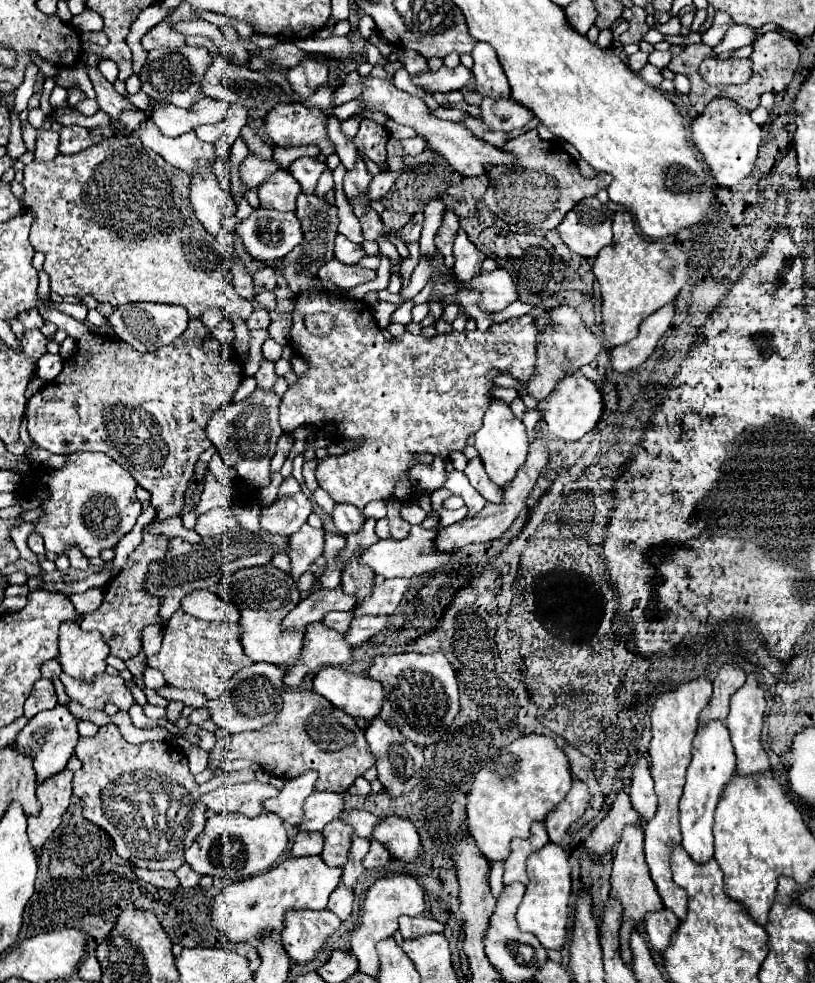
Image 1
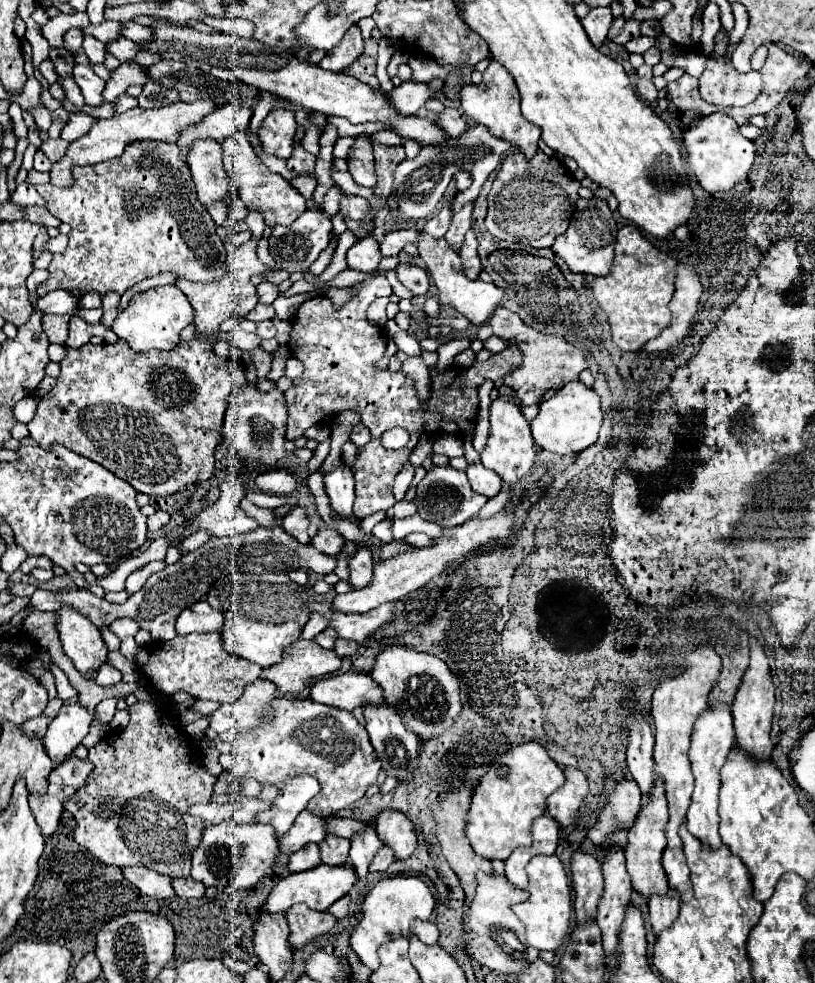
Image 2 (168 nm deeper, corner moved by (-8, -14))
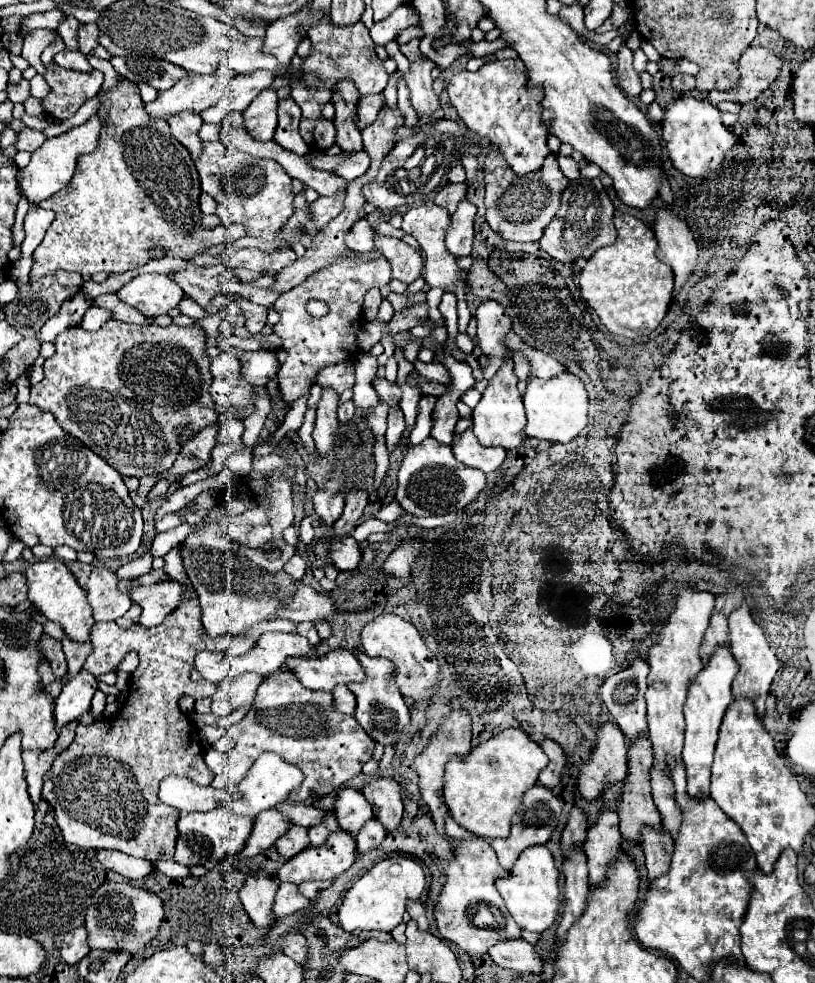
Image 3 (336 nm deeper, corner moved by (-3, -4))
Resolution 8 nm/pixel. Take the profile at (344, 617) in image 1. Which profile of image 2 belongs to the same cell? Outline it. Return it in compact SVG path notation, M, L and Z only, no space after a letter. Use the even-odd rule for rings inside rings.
M326 628L324 632L320 632L314 640L318 640L320 642L320 646L322 648L334 648L334 644L336 644L336 640L338 640L338 636L334 634L334 630L330 630L330 628Z

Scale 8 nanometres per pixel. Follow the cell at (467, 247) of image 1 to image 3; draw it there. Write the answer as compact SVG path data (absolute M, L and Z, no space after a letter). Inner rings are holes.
M465 198L459 202L457 210L451 214L451 224L447 228L445 242L453 256L469 256L471 254L475 212L477 212L477 206Z

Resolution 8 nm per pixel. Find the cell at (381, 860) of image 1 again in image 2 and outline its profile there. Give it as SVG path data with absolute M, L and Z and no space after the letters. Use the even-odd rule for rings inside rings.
M382 846L382 848L378 850L378 854L374 856L372 864L370 864L370 872L386 872L392 862L394 862L392 850L390 850L388 846Z

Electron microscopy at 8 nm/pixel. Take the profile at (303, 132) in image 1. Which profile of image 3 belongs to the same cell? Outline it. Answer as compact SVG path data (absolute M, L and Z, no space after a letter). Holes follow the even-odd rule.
M263 90L243 112L243 126L255 140L267 142L273 138L277 128L277 102L275 90Z

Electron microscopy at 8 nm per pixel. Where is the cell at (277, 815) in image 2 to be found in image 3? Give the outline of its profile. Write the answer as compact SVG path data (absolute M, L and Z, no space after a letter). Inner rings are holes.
M263 752L255 762L253 766L249 768L247 776L237 784L237 792L239 792L239 798L233 800L229 804L229 808L233 808L237 814L245 814L245 816L251 816L255 818L259 812L263 810L271 810L275 808L277 804L285 802L289 792L293 788L297 788L303 780L303 772L297 768L297 766L291 766L287 764L285 760L281 760L277 754L271 754L271 752Z

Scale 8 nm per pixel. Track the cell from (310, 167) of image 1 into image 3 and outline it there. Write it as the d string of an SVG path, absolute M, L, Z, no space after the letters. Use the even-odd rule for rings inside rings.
M293 98L279 100L277 114L279 114L279 122L277 122L277 132L275 132L273 140L277 144L281 144L285 150L291 150L291 152L295 152L299 156L309 154L311 148L303 142L303 138L299 134L301 108L295 104L295 100Z

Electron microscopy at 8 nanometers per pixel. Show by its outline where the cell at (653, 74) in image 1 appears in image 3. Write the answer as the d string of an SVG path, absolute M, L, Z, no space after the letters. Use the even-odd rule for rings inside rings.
M621 44L619 52L617 52L615 78L617 78L617 86L627 96L639 96L641 94L643 88L639 82L639 74L633 70L633 50L629 50L627 44Z

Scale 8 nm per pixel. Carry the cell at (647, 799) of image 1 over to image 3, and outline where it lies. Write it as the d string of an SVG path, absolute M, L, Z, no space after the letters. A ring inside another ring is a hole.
M635 658L631 662L631 666L627 666L625 670L613 674L611 678L607 678L601 686L601 700L607 706L609 714L613 716L613 720L619 724L619 728L623 730L623 734L633 740L637 736L643 736L647 732L647 712L645 712L645 690L647 690L647 674L649 674L649 664L643 658Z

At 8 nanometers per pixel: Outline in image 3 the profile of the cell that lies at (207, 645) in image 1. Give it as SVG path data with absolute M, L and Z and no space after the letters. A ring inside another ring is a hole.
M175 546L167 556L165 556L165 572L169 572L169 578L185 586L185 600L181 608L175 608L159 626L153 628L143 628L143 626L131 626L131 628L119 628L115 622L95 622L91 628L91 642L93 642L93 654L85 660L83 668L89 670L91 674L107 674L117 670L117 664L123 660L123 656L129 650L135 650L139 654L139 666L131 674L131 684L129 684L129 696L125 700L125 708L121 708L119 716L109 724L109 726L99 726L99 720L93 724L79 724L77 726L77 736L65 752L53 760L53 768L45 774L43 780L43 790L41 796L49 806L53 808L53 814L57 818L57 824L61 828L61 834L65 842L75 844L79 848L91 848L91 850L121 850L129 856L145 858L151 862L157 860L171 860L175 854L175 840L177 840L177 810L171 806L165 806L157 798L159 790L159 780L177 774L177 776L187 776L193 782L205 786L211 784L213 772L207 768L203 760L203 748L199 742L197 728L189 718L179 712L179 698L181 696L213 696L217 690L217 684L201 680L201 682L191 682L189 672L193 666L193 658L199 650L215 650L223 652L229 656L243 656L247 654L255 645L255 640L261 634L269 631L281 631L285 633L295 633L297 624L289 620L269 620L257 623L248 635L233 636L226 634L221 638L211 638L207 636L205 628L201 628L201 608L197 602L197 594L193 592L189 578L185 576L183 562L179 556L179 546ZM131 720L137 722L137 726L131 726ZM111 762L115 766L111 766ZM127 766L127 768L123 768Z

